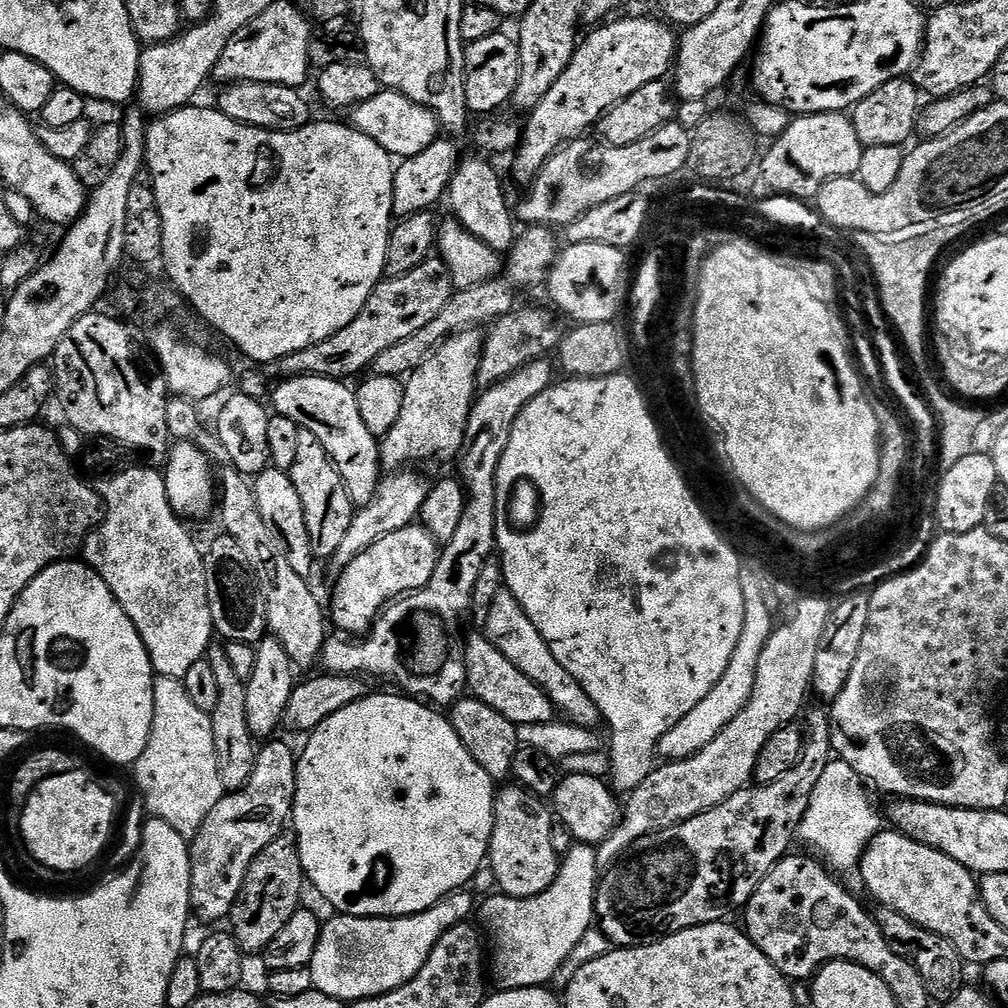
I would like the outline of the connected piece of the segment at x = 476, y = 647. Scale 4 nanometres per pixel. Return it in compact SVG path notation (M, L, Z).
M476 630L473 636L464 636L462 640L464 646L464 665L466 666L466 685L467 691L475 696L477 700L486 702L486 706L490 706L490 710L498 710L498 714L502 714L502 718L506 718L510 723L528 724L528 723L550 723L557 719L558 713L552 704L552 699L542 691L534 682L530 682L530 678L526 678L526 674L522 674L522 670L518 670L514 666L514 662L510 662L510 658L506 658L506 654L502 654L498 649L489 642L488 637L483 631Z

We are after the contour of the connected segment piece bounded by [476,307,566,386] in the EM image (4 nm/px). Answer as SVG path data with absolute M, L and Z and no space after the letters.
M522 308L501 316L487 329L484 351L480 354L480 369L476 374L477 385L497 384L531 360L547 357L548 351L551 353L559 347L566 333L564 328L560 329L559 322L540 308Z

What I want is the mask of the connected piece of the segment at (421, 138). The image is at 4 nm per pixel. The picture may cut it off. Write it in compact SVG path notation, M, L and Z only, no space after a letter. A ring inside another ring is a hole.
M381 90L377 96L370 98L370 102L362 102L351 109L350 116L352 127L366 134L366 138L374 138L374 142L378 142L378 146L394 158L422 154L422 150L435 142L442 132L435 114L429 108L418 106L416 102L410 102L410 98L387 90Z

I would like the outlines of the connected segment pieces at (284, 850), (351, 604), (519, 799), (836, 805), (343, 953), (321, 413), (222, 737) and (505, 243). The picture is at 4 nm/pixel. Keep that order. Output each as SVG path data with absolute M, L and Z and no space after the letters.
M285 830L250 862L250 870L246 870L246 878L242 882L242 890L238 890L238 898L232 907L230 931L238 942L241 952L245 954L262 954L274 937L285 928L286 922L294 918L294 914L302 906L300 900L306 889L306 877L300 847L296 841L296 833Z
M416 522L408 528L395 530L379 538L349 565L339 569L340 577L332 592L331 627L333 624L336 630L352 638L363 637L372 629L372 624L385 606L409 592L417 592L419 588L426 586L426 582L430 582L434 566L440 561L440 554L441 549L434 537Z
M501 787L496 793L494 826L492 841L488 844L487 863L490 868L492 864L496 884L500 887L497 889L503 895L530 898L548 889L560 869L558 852L556 856L556 840L552 837L554 812L541 797L527 788L513 787Z
M839 758L833 759L826 766L826 774L822 774L818 786L814 786L810 806L806 810L804 821L800 823L799 839L804 839L813 848L811 851L833 869L855 869L864 857L868 844L881 831L880 816L876 813L875 806L868 801L863 787L865 785L861 777L857 776L849 764Z
M468 890L444 896L432 908L413 916L346 916L325 919L314 950L312 986L345 1002L384 996L410 982L426 966L426 958L438 946L438 938L454 926L465 923L474 912Z
M320 375L295 376L279 381L271 391L273 411L289 418L303 431L318 438L347 488L355 507L364 506L376 495L382 478L379 439L370 433L359 413L355 391L345 381L322 378Z
M213 642L208 647L206 659L218 682L218 706L214 706L210 713L214 726L214 750L218 750L218 778L222 778L225 793L236 792L244 788L250 778L258 751L257 741L246 722L245 681L240 680L238 674L234 674L234 669L230 667L227 647L223 643Z
M476 156L470 157L469 160L468 157L461 159L456 165L452 181L448 183L446 204L452 207L451 215L474 238L478 238L495 252L504 254L516 242L518 224L510 204L508 208L508 200L504 197L504 184L500 181L499 174L494 169L488 168L486 161L479 160L484 158Z

